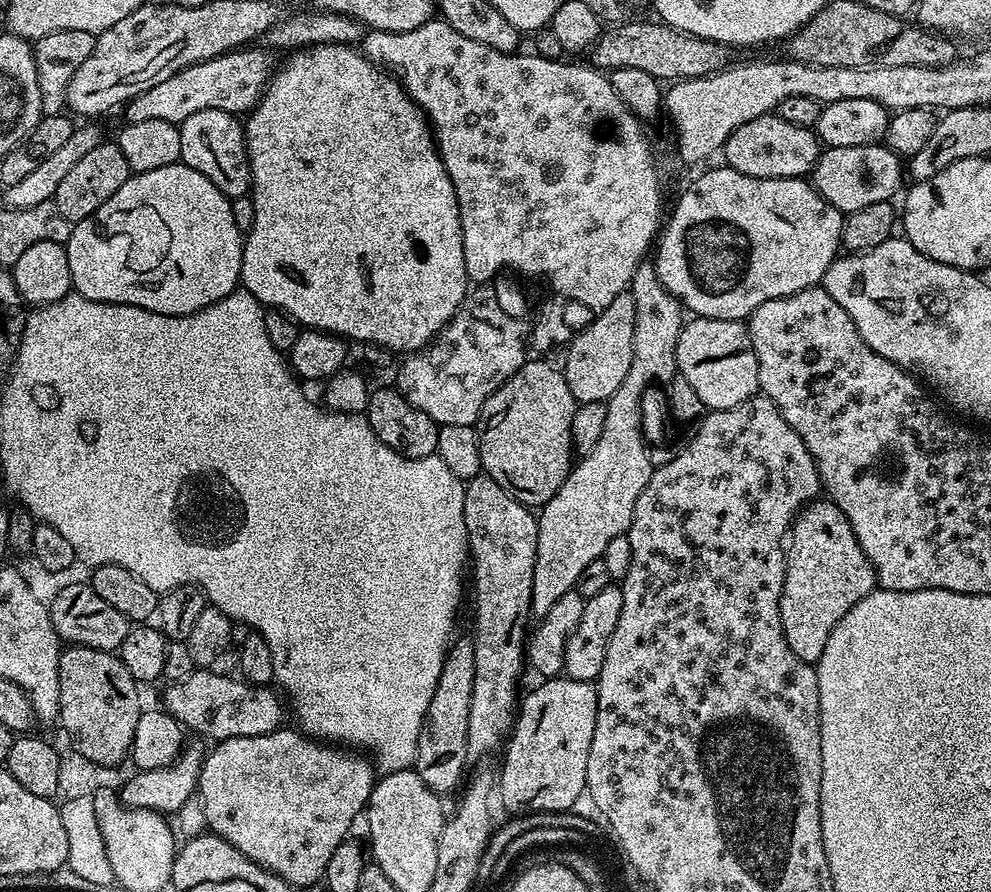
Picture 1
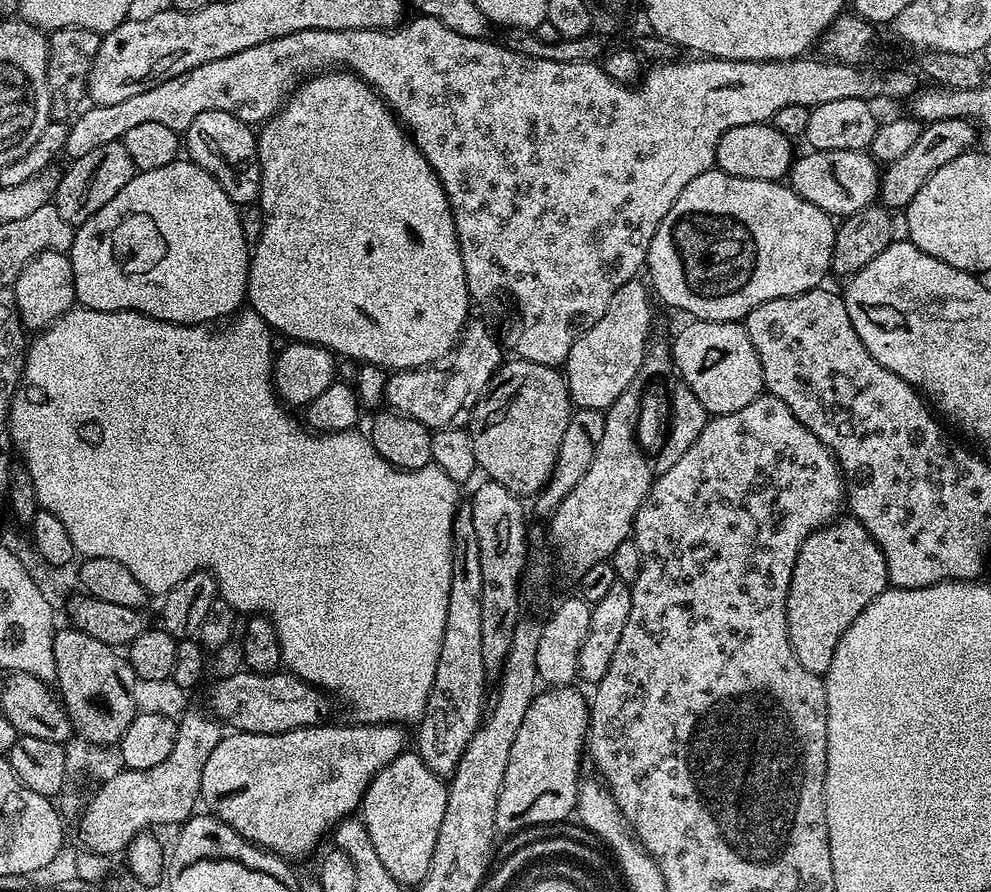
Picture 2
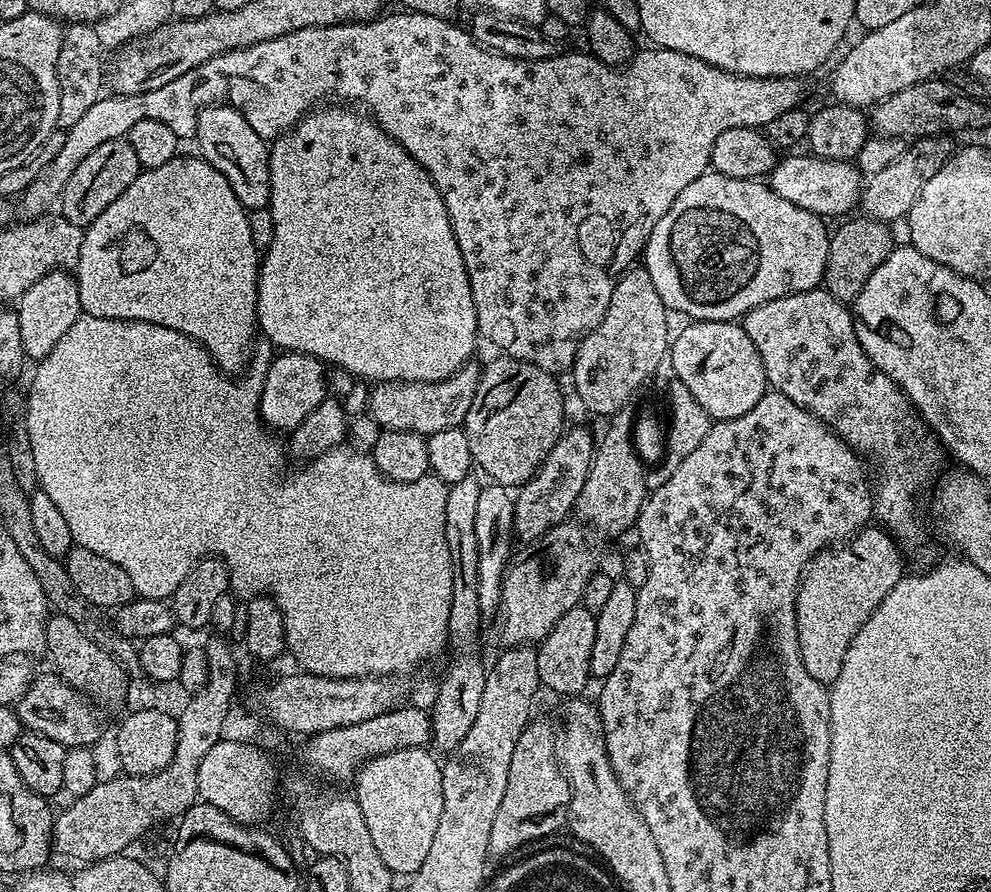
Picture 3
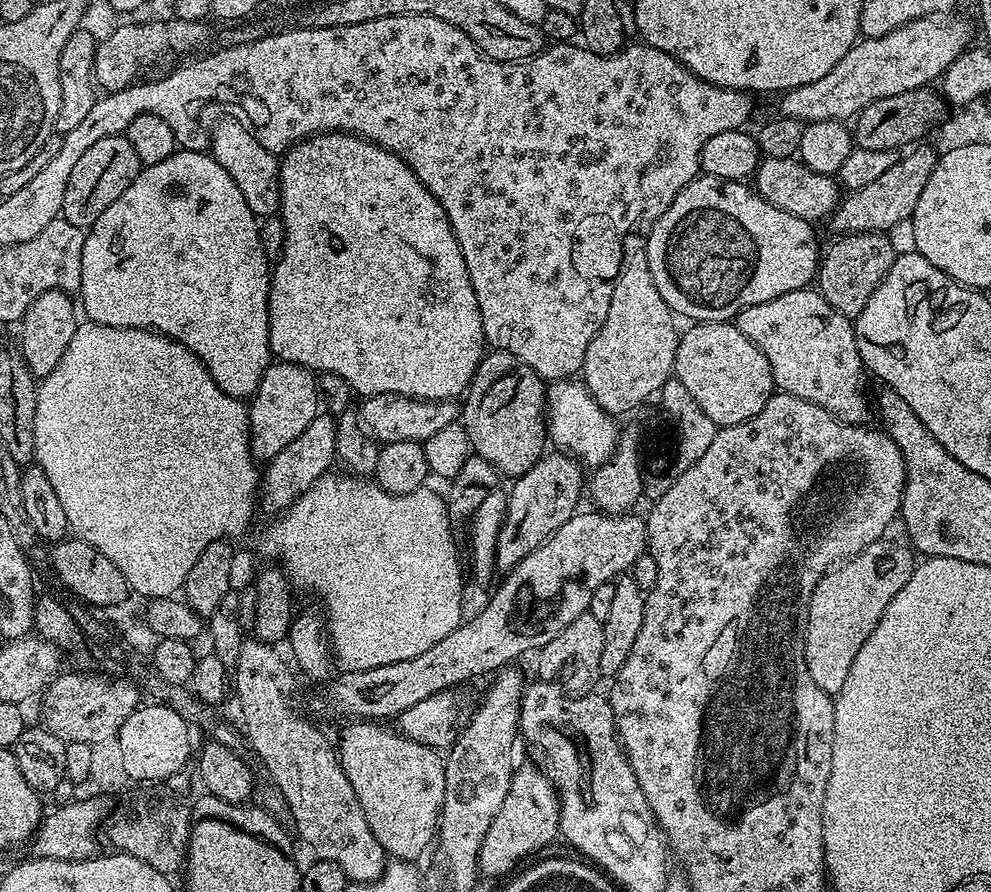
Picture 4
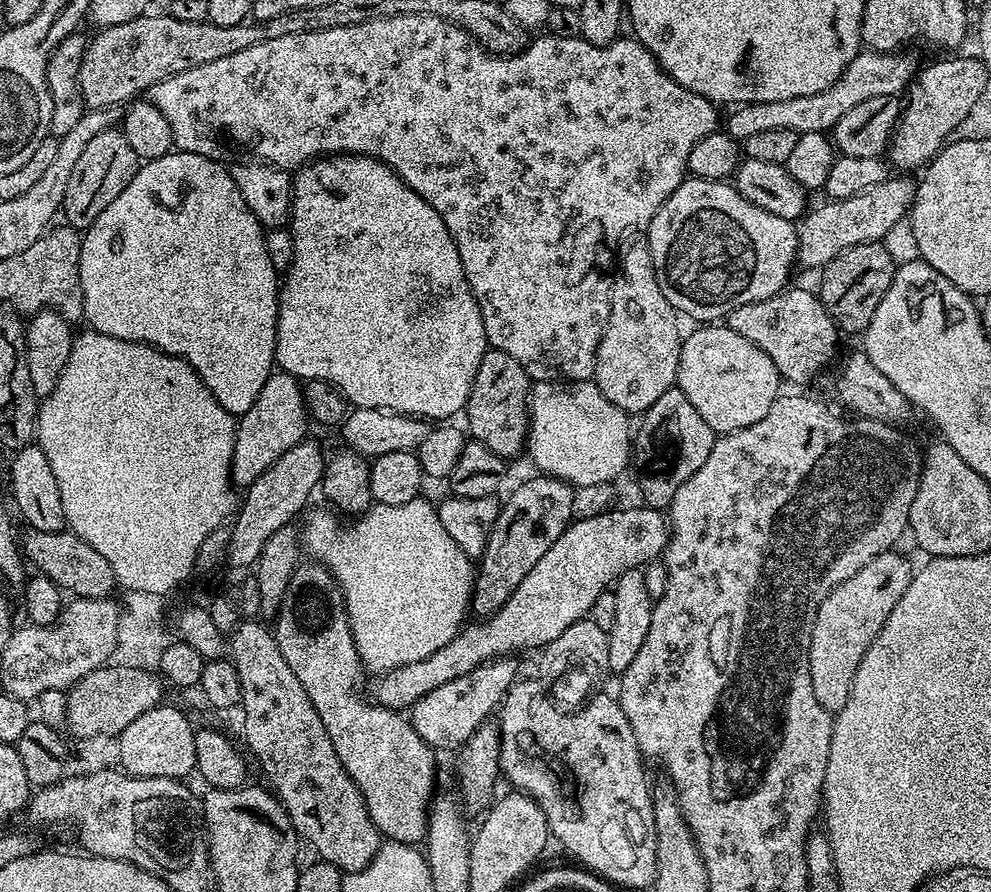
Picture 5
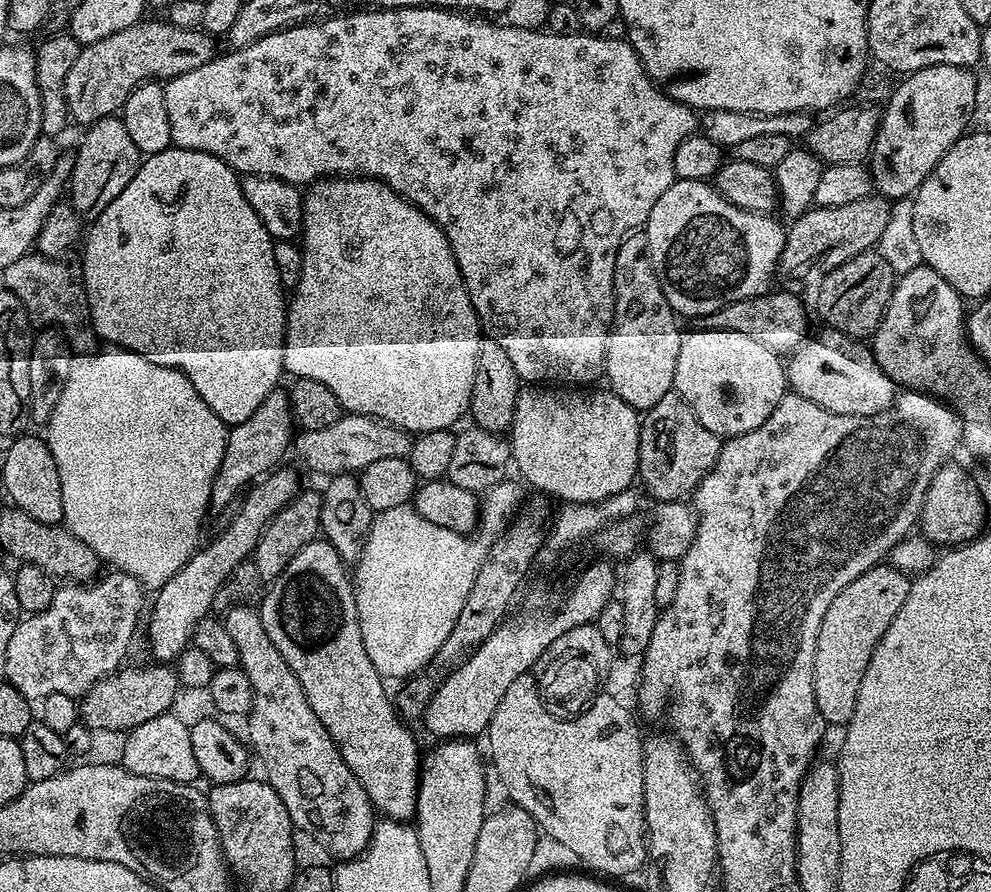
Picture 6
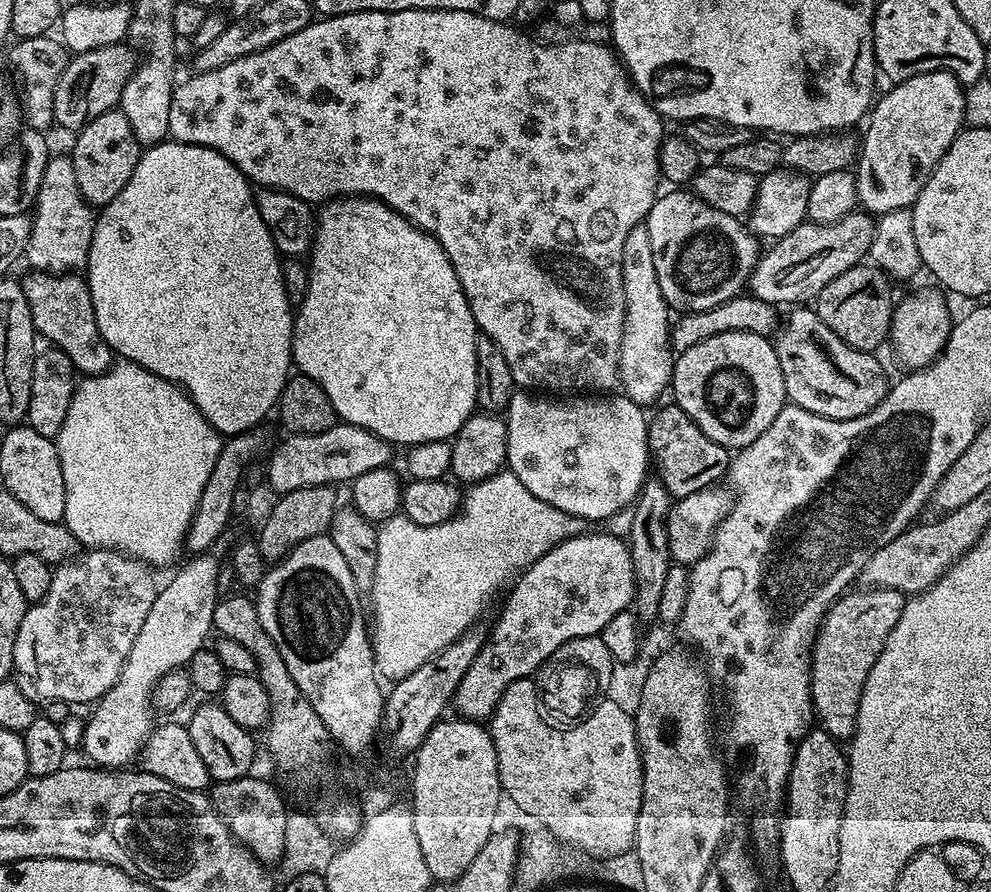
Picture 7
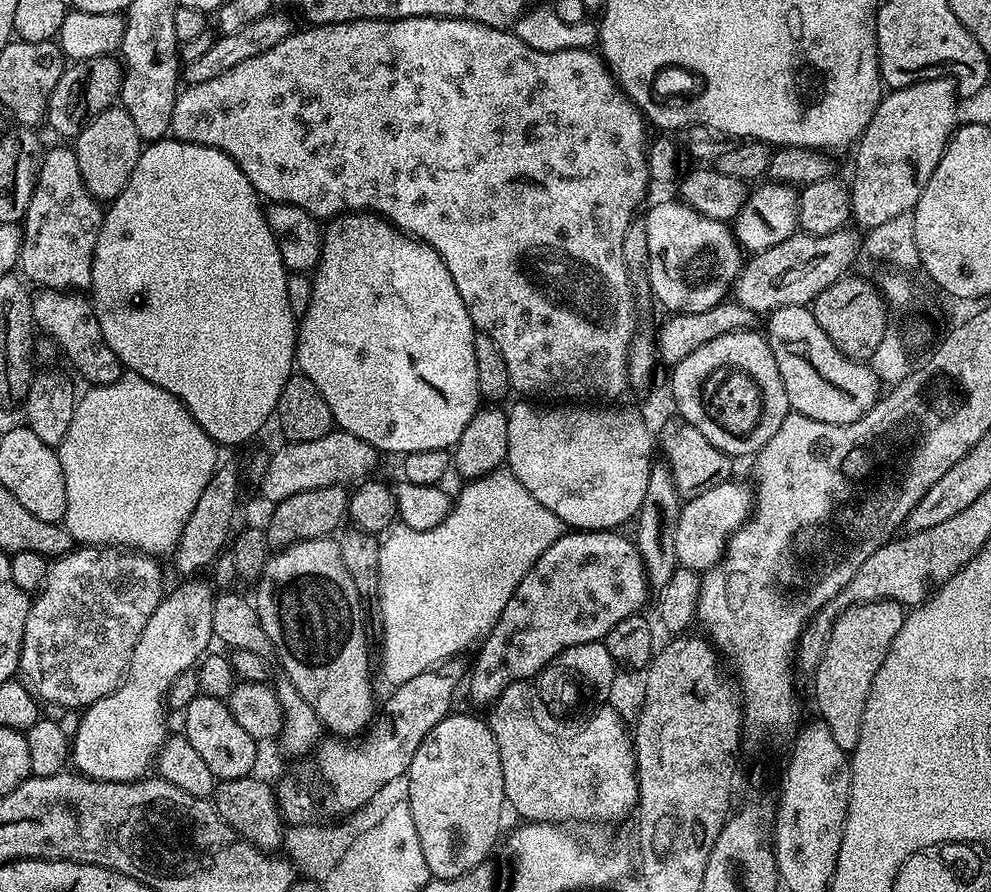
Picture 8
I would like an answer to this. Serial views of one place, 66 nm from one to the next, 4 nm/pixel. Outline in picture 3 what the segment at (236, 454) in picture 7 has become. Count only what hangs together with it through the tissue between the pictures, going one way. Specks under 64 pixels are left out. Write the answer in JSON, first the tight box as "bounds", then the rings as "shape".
{"bounds":[260,351,330,434],"shape":[[[281,351],[268,365],[262,379],[264,385],[260,395],[260,419],[277,433],[290,434],[302,426],[302,418],[306,418],[306,414],[310,414],[310,410],[322,403],[330,392],[324,361],[310,354]]]}

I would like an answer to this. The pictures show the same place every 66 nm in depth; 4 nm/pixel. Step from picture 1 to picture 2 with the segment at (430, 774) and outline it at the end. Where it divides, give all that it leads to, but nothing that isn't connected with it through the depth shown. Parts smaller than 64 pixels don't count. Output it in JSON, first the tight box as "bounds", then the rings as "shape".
{"bounds":[415,502,490,777],"shape":[[[464,502],[457,507],[454,518],[452,519],[452,561],[450,562],[450,606],[446,606],[446,630],[442,634],[442,646],[438,654],[438,666],[434,674],[434,682],[432,689],[428,695],[428,701],[424,707],[424,714],[418,721],[420,729],[416,732],[415,751],[422,758],[422,762],[426,762],[426,766],[430,771],[438,777],[451,777],[453,770],[458,766],[458,762],[462,758],[462,754],[466,750],[466,746],[470,742],[470,738],[475,734],[476,729],[482,723],[482,709],[484,704],[484,682],[490,678],[490,673],[486,670],[482,662],[482,550],[478,550],[478,533],[474,530],[474,514],[472,513],[471,503]]]}

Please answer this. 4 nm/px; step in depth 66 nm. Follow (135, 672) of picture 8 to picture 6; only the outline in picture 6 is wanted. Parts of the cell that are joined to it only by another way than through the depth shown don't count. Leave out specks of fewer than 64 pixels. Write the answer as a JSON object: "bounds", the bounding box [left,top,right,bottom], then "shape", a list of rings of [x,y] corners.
{"bounds":[148,467,301,661],"shape":[[[277,467],[255,486],[249,487],[243,495],[242,514],[230,526],[217,531],[208,545],[205,543],[197,547],[196,553],[184,563],[182,570],[178,570],[178,574],[174,574],[174,578],[170,578],[155,593],[156,601],[150,604],[152,617],[148,620],[155,661],[175,661],[180,651],[193,643],[197,624],[213,611],[212,603],[218,588],[230,580],[236,569],[251,557],[268,523],[301,491],[299,478],[284,467]]]}

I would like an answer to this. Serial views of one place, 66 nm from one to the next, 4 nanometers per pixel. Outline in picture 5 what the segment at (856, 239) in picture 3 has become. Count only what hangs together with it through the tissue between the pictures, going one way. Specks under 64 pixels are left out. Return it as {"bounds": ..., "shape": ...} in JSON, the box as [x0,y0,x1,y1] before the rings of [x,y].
{"bounds":[818,242,897,334],"shape":[[[883,242],[850,246],[824,265],[819,273],[818,295],[841,333],[862,334],[866,326],[870,326],[870,318],[874,318],[878,302],[882,302],[886,290],[890,290],[897,267],[890,254],[886,254]]]}

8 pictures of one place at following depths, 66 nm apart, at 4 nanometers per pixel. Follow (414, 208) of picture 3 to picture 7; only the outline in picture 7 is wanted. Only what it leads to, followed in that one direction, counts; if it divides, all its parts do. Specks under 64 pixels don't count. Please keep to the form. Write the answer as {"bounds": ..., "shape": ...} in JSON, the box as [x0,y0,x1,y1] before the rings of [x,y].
{"bounds":[292,198,478,446],"shape":[[[337,198],[327,201],[327,203],[319,209],[318,215],[316,216],[316,240],[312,243],[312,250],[310,259],[307,261],[307,266],[308,289],[302,298],[302,302],[295,309],[292,322],[292,362],[303,375],[313,379],[314,382],[325,391],[337,417],[345,424],[353,424],[362,430],[368,430],[370,434],[382,438],[386,443],[393,446],[399,446],[399,444],[411,446],[413,444],[421,444],[422,442],[438,442],[439,440],[451,441],[455,438],[458,434],[458,430],[462,430],[462,426],[474,415],[478,408],[476,403],[476,338],[478,329],[474,322],[474,314],[466,302],[466,294],[462,290],[462,282],[458,282],[458,274],[454,274],[454,266],[450,262],[446,250],[442,250],[440,243],[438,243],[431,234],[422,231],[418,225],[411,224],[402,214],[398,214],[390,206],[383,204],[381,200],[373,200],[371,198]]]}

